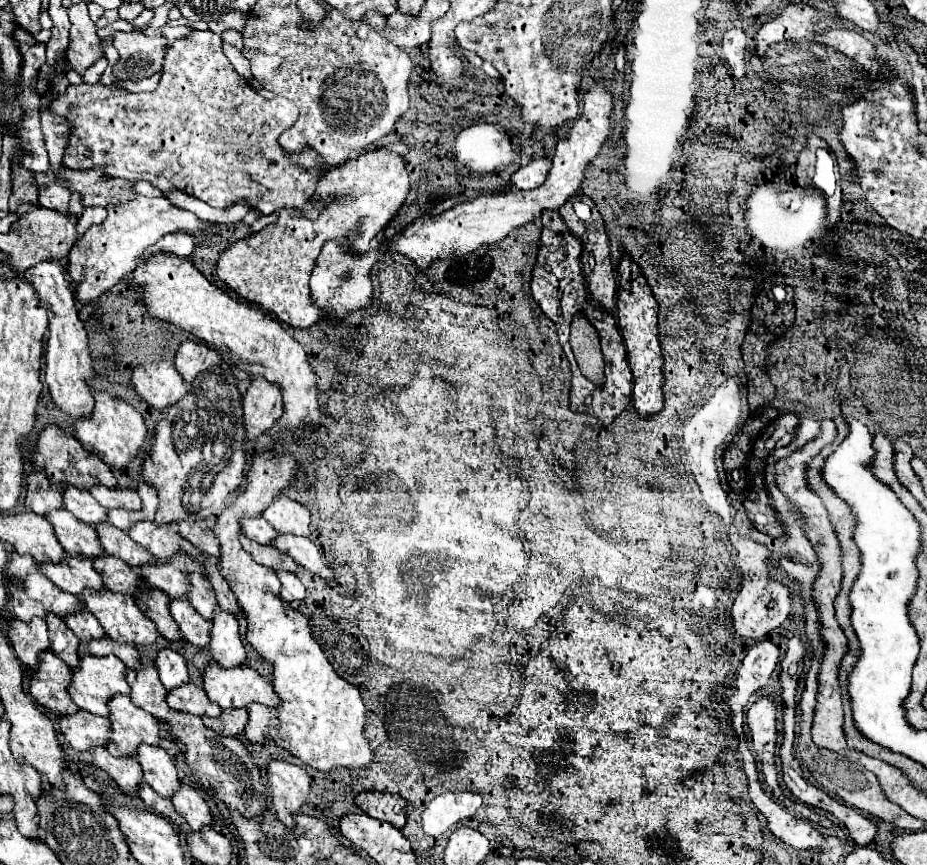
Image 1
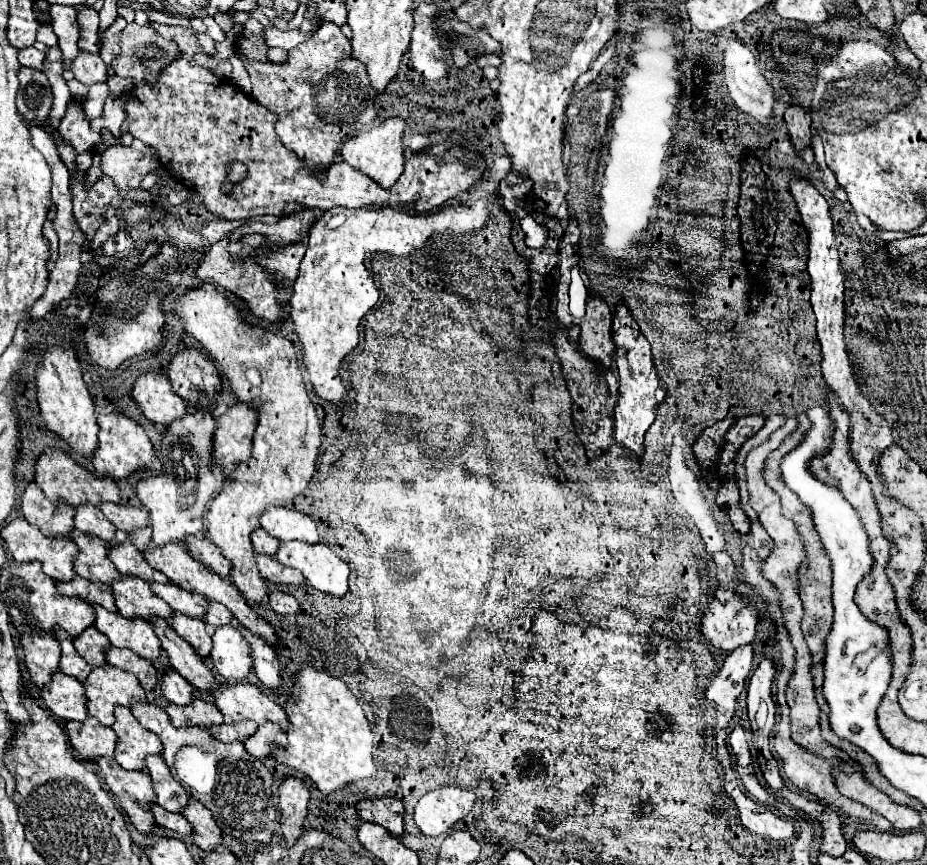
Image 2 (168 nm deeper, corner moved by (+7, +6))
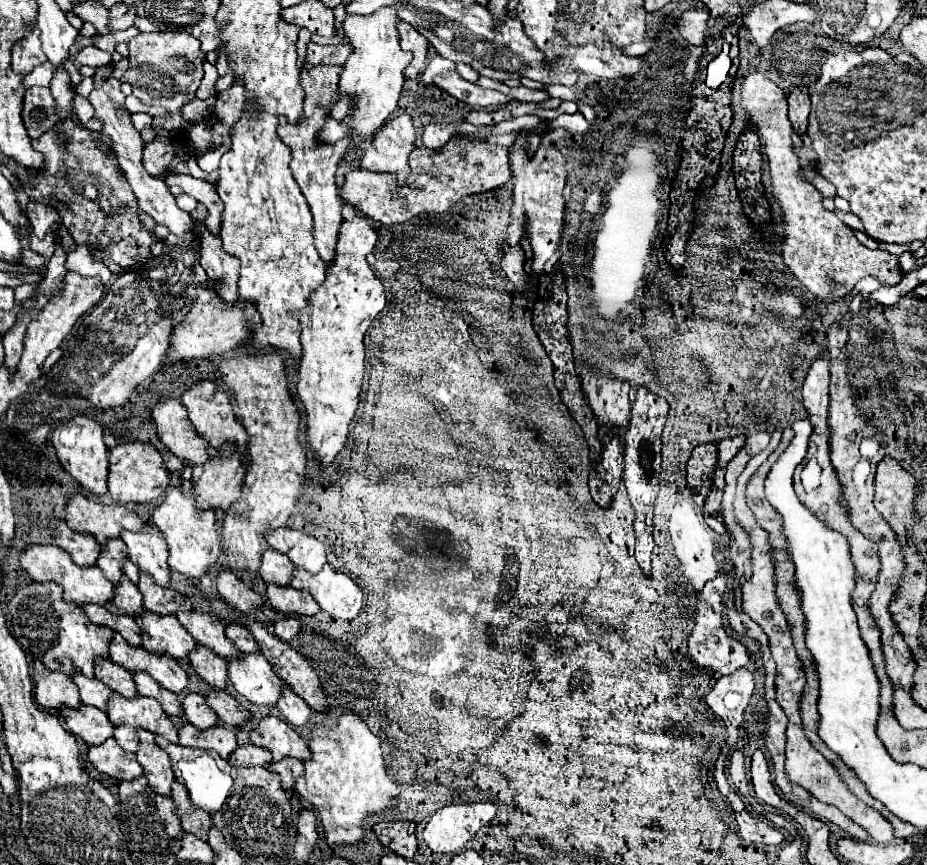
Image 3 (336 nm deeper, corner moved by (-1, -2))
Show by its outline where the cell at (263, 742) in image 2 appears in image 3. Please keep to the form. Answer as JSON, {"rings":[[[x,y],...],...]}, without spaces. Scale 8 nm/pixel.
{"rings":[[[288,757],[288,759],[282,759],[282,761],[270,761],[266,769],[274,771],[282,777],[282,787],[284,789],[292,789],[294,781],[304,773],[304,763]]]}

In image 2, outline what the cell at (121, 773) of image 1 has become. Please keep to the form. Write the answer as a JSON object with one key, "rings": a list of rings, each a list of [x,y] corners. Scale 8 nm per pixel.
{"rings":[[[104,757],[96,763],[124,817],[140,833],[150,835],[156,825],[154,815],[150,813],[150,805],[156,803],[156,795],[148,771],[126,771],[116,761],[108,761]]]}

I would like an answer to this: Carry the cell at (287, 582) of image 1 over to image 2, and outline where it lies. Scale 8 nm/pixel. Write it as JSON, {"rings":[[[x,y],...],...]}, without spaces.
{"rings":[[[272,591],[272,593],[270,593],[270,607],[272,607],[278,615],[286,617],[286,615],[292,615],[292,613],[298,611],[298,601],[296,601],[296,597],[284,595],[282,591]]]}

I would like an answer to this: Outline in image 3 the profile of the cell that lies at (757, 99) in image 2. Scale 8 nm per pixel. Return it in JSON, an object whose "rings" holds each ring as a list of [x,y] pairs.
{"rings":[[[750,73],[742,81],[742,107],[746,109],[750,125],[758,129],[758,135],[762,135],[764,141],[764,153],[768,155],[772,171],[774,197],[786,215],[782,259],[798,259],[792,263],[796,265],[794,275],[800,279],[800,283],[806,289],[810,287],[812,295],[828,303],[846,297],[864,275],[876,275],[884,285],[898,283],[902,277],[898,257],[858,243],[854,231],[848,229],[834,213],[822,207],[822,193],[806,177],[802,177],[802,167],[794,153],[794,131],[788,121],[784,91],[764,75]]]}

